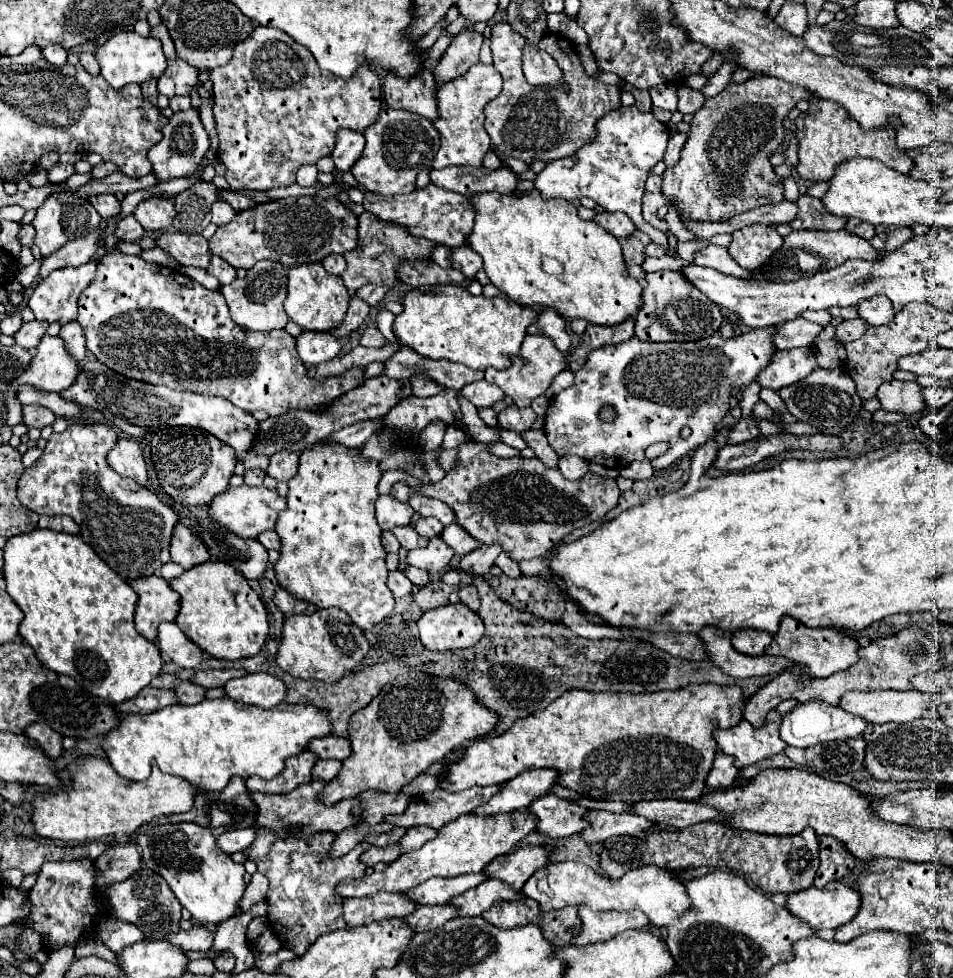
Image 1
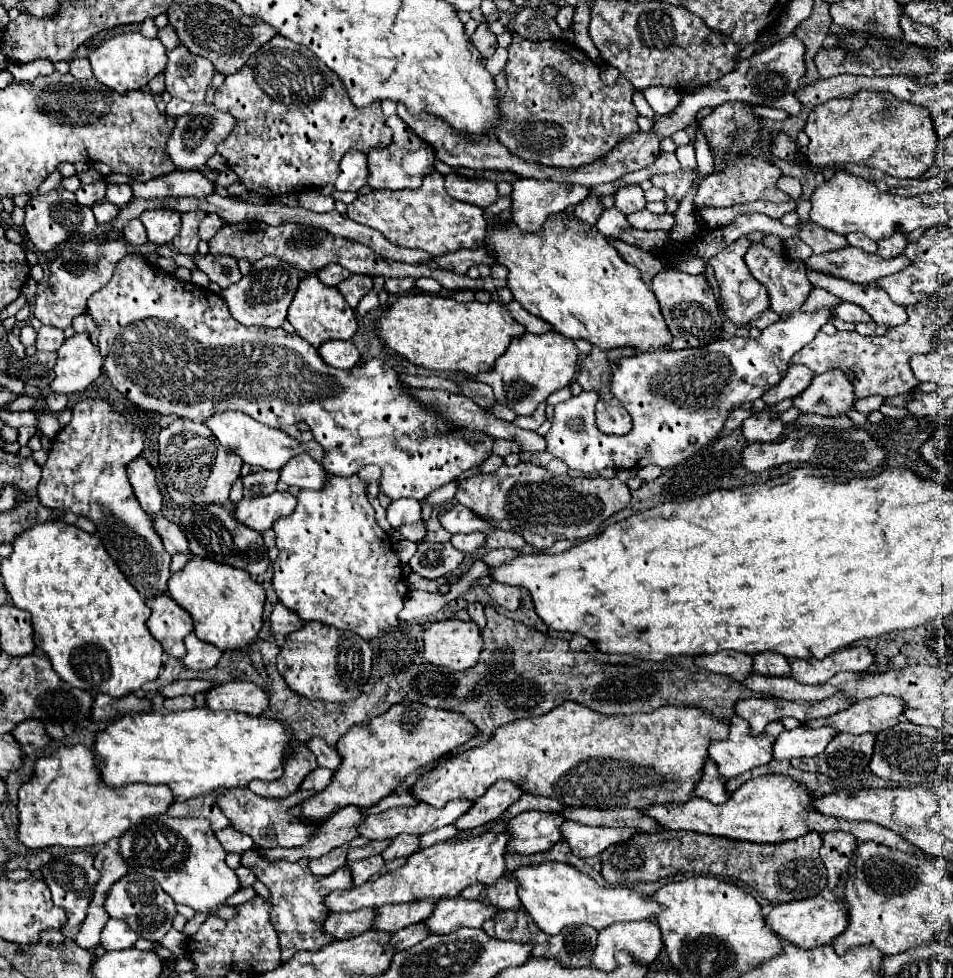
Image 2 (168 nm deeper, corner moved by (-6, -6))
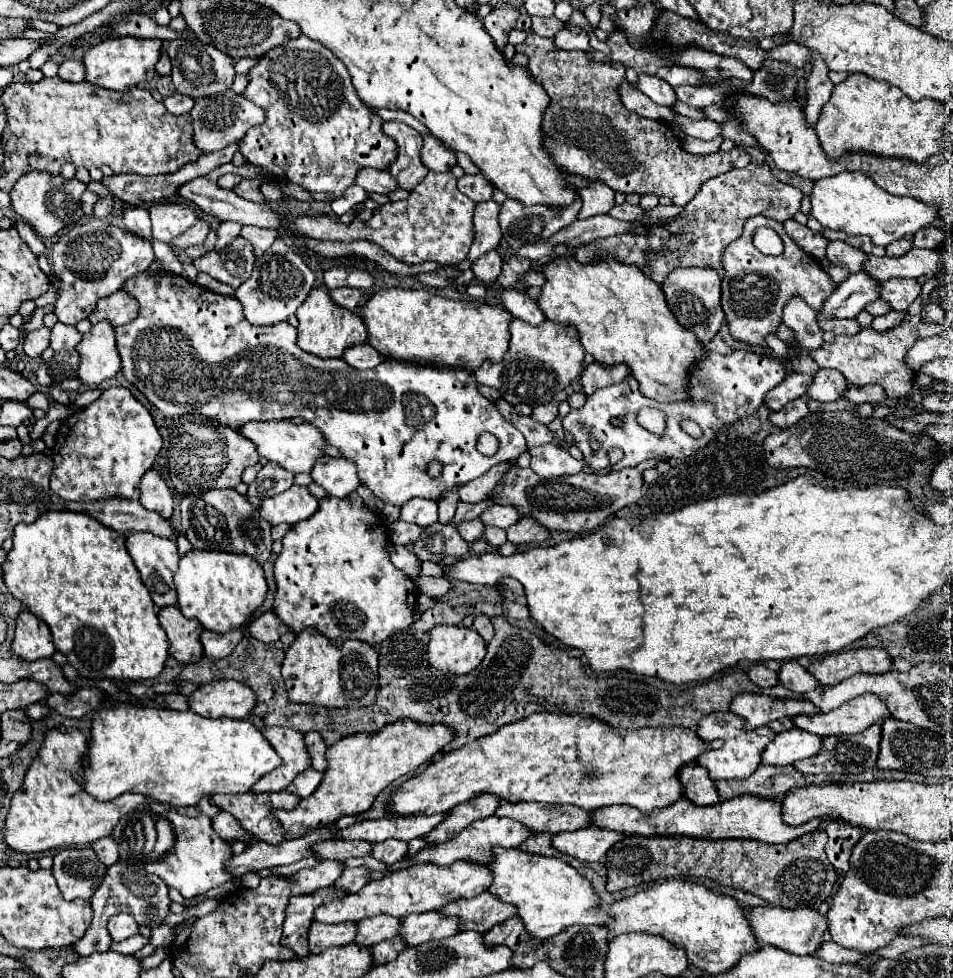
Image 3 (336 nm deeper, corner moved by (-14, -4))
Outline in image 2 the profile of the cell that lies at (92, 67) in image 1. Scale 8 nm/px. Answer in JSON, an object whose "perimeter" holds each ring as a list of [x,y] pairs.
{"perimeter":[[[72,59],[70,61],[70,75],[74,75],[76,79],[90,79],[92,71],[90,71],[88,59]]]}

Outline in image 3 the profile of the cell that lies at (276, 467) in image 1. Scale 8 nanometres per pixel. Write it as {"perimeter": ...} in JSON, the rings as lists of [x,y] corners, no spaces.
{"perimeter":[[[320,457],[310,475],[312,481],[324,487],[332,497],[346,497],[360,485],[356,467],[344,457]]]}

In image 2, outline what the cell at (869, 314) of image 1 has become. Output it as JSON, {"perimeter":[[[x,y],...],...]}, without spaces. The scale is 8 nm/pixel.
{"perimeter":[[[806,269],[806,277],[810,279],[810,283],[814,287],[824,287],[830,293],[834,293],[836,297],[840,297],[842,301],[850,301],[850,303],[860,305],[880,325],[894,327],[894,325],[906,323],[906,319],[908,319],[904,305],[894,303],[886,295],[886,291],[882,291],[874,283],[870,283],[870,285],[854,285],[854,283],[842,279],[842,277],[826,275],[826,273],[812,271],[812,269]]]}

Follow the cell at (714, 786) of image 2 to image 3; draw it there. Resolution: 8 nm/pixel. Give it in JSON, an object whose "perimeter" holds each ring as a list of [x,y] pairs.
{"perimeter":[[[698,763],[684,765],[680,769],[680,779],[686,789],[686,797],[696,805],[716,805],[720,803],[720,795],[716,783],[708,777],[706,769]]]}

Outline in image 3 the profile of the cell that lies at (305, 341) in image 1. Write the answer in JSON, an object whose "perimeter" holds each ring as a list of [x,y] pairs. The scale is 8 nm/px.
{"perimeter":[[[362,343],[362,345],[346,349],[342,359],[354,369],[374,369],[382,361],[382,355],[374,351],[368,343]]]}

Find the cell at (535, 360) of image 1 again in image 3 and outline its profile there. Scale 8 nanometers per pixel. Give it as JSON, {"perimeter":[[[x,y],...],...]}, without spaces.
{"perimeter":[[[514,319],[510,333],[510,349],[504,355],[504,361],[496,365],[486,361],[480,369],[474,371],[478,383],[494,387],[508,403],[526,403],[530,407],[546,405],[558,391],[562,391],[582,373],[584,349],[574,329],[564,329],[554,321],[544,321],[544,325],[532,327],[520,319]]]}

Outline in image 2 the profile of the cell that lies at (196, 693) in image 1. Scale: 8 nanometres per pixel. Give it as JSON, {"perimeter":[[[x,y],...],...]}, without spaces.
{"perimeter":[[[180,695],[180,697],[172,697],[164,701],[164,709],[168,711],[186,711],[194,707],[194,699],[190,695]]]}

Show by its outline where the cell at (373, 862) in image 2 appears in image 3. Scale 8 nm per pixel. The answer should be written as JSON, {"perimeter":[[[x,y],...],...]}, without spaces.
{"perimeter":[[[346,867],[344,873],[336,879],[336,887],[346,889],[348,893],[360,891],[370,881],[372,871],[368,867]]]}

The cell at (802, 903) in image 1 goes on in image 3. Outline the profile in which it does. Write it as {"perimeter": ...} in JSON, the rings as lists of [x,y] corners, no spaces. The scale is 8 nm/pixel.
{"perimeter":[[[754,907],[748,913],[750,925],[754,929],[754,935],[758,937],[758,943],[780,947],[788,953],[798,955],[812,955],[816,953],[818,945],[824,941],[824,933],[828,931],[826,915],[812,907],[798,907],[798,909],[784,909],[784,907]]]}

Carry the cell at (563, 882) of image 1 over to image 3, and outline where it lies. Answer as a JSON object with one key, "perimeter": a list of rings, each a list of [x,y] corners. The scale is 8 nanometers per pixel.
{"perimeter":[[[494,849],[490,869],[494,881],[488,891],[504,903],[514,903],[528,933],[534,937],[550,939],[570,925],[604,925],[612,917],[604,911],[606,903],[594,893],[590,881],[562,859],[530,855],[520,849]]]}

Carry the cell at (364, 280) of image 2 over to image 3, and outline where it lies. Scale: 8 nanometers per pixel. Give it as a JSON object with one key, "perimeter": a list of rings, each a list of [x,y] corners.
{"perimeter":[[[334,289],[334,291],[330,291],[330,295],[332,295],[332,301],[338,303],[340,307],[354,311],[362,303],[366,291],[364,289],[362,291],[360,289]]]}

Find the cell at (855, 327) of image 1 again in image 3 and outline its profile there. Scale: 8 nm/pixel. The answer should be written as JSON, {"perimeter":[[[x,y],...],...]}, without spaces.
{"perimeter":[[[890,311],[890,313],[882,315],[882,317],[876,317],[870,327],[872,327],[874,331],[888,331],[888,329],[900,325],[902,319],[904,319],[904,313],[902,313],[902,311]]]}

